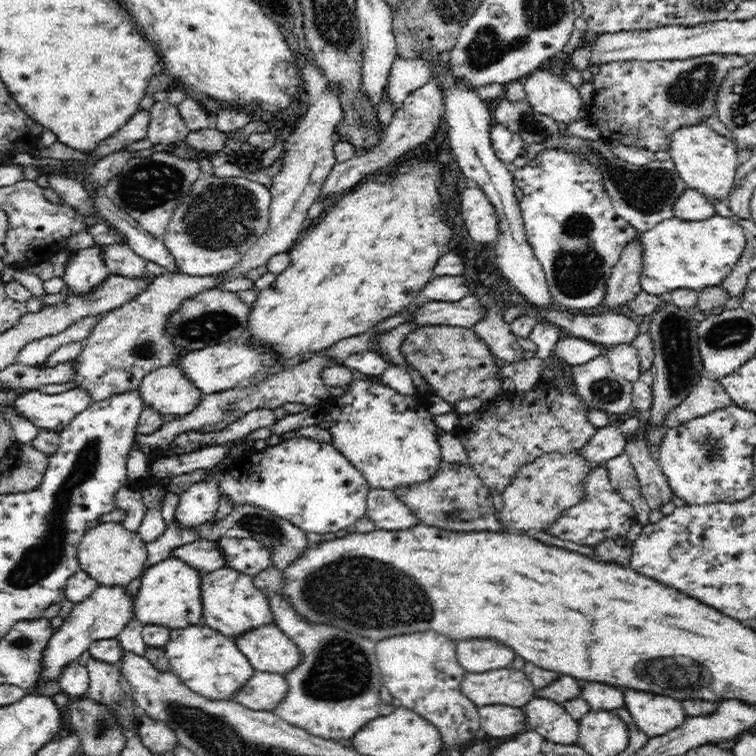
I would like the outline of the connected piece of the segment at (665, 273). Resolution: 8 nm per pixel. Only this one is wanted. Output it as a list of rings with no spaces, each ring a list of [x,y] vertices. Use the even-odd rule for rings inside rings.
[[[714,216],[701,221],[687,221],[672,217],[659,222],[654,228],[640,233],[641,272],[640,288],[651,295],[667,297],[670,291],[688,288],[696,291],[718,286],[734,270],[746,248],[746,234],[732,217]]]

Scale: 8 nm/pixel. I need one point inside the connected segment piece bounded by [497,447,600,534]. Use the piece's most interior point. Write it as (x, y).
(541, 490)

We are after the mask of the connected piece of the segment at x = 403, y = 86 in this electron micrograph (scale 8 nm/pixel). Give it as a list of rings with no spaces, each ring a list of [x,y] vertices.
[[[445,51],[439,54],[438,61],[435,61],[432,65],[422,58],[418,59],[408,59],[403,60],[403,58],[397,58],[397,60],[392,64],[392,71],[390,72],[390,77],[388,78],[387,85],[387,96],[390,98],[390,103],[392,107],[398,111],[402,108],[404,100],[408,98],[410,92],[414,92],[424,86],[432,74],[434,74],[434,69],[432,66],[438,62],[446,64],[450,60],[451,51]]]

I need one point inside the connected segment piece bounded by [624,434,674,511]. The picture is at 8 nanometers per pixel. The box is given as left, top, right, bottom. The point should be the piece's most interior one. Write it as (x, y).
(654, 488)

